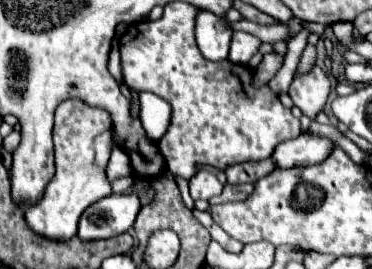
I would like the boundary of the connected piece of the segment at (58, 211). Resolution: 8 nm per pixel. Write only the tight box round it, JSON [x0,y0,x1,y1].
[26,100,112,242]

